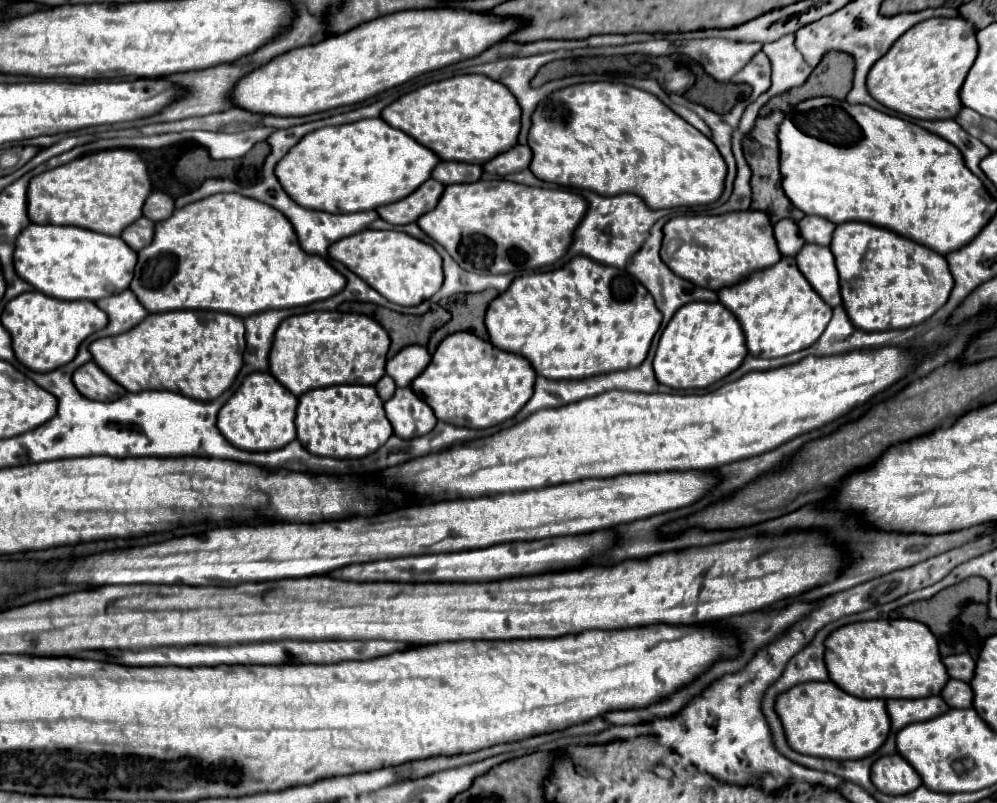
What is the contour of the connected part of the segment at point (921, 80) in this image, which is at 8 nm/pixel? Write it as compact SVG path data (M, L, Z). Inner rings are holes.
M930 18L926 22L916 24L908 32L904 32L892 48L872 66L868 72L868 92L874 96L880 104L902 112L912 118L922 120L944 120L944 118L956 118L962 102L960 102L960 88L964 84L964 78L968 70L972 68L978 54L976 44L976 30L974 26L964 18Z

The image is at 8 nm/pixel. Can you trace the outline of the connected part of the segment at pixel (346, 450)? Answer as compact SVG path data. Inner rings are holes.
M362 384L328 386L302 394L298 398L296 430L300 444L310 454L330 458L364 458L376 452L392 436L392 426L384 414L376 388Z

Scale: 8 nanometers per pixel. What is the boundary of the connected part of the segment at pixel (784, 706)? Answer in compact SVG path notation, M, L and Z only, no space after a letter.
M806 682L778 694L774 704L788 744L808 756L830 760L858 760L874 754L890 732L884 700L862 700L846 694L832 682Z

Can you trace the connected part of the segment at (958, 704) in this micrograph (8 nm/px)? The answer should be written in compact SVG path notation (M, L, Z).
M948 680L940 696L950 708L972 708L972 688L962 680Z

